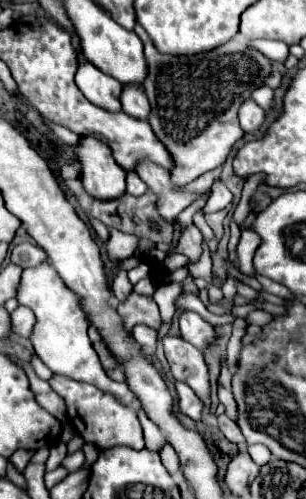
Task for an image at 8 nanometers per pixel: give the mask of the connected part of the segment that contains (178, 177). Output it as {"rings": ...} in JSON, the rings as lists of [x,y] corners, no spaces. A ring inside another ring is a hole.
{"rings":[[[140,24],[134,26],[134,32],[144,44],[148,64],[148,76],[144,80],[152,106],[148,122],[172,156],[172,184],[182,188],[204,172],[224,164],[232,146],[244,134],[236,120],[236,112],[240,104],[250,98],[250,92],[264,84],[264,78],[272,70],[272,62],[256,50],[238,50],[238,46],[244,46],[238,44],[238,38],[204,54],[170,56],[154,48]]]}

